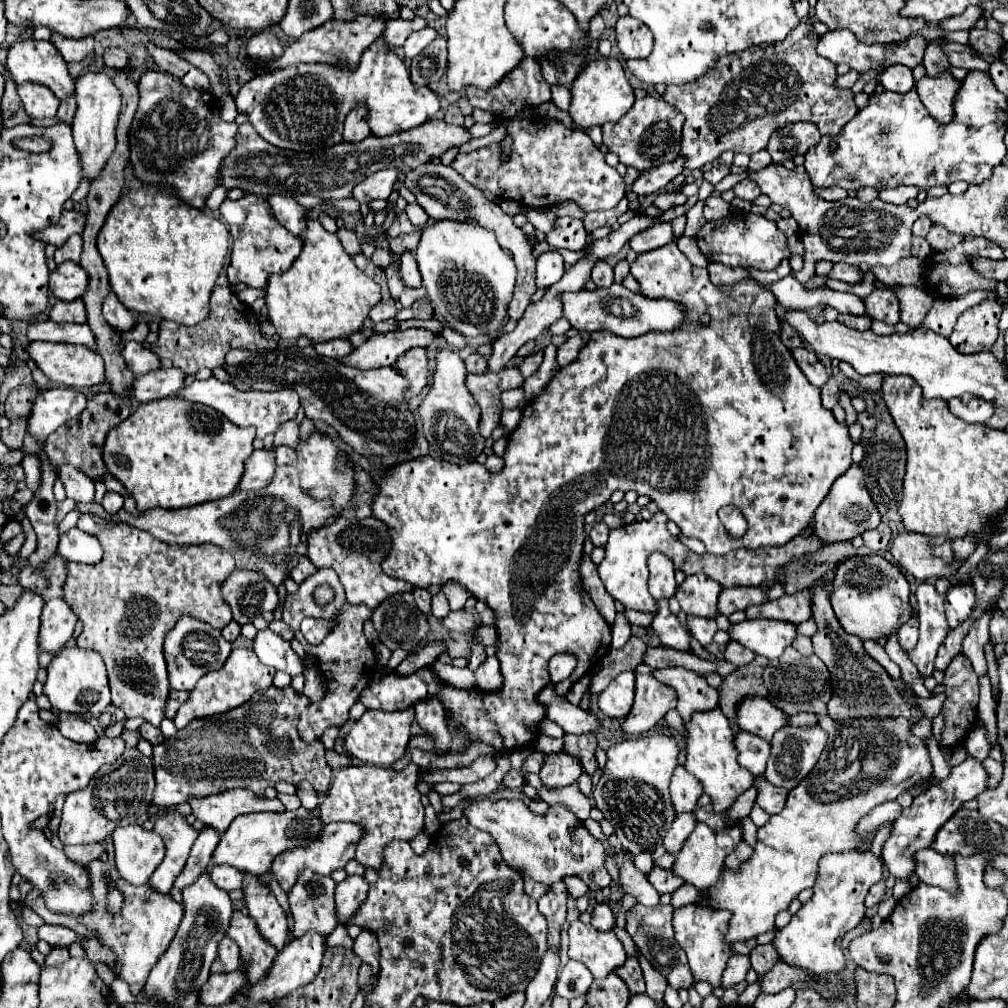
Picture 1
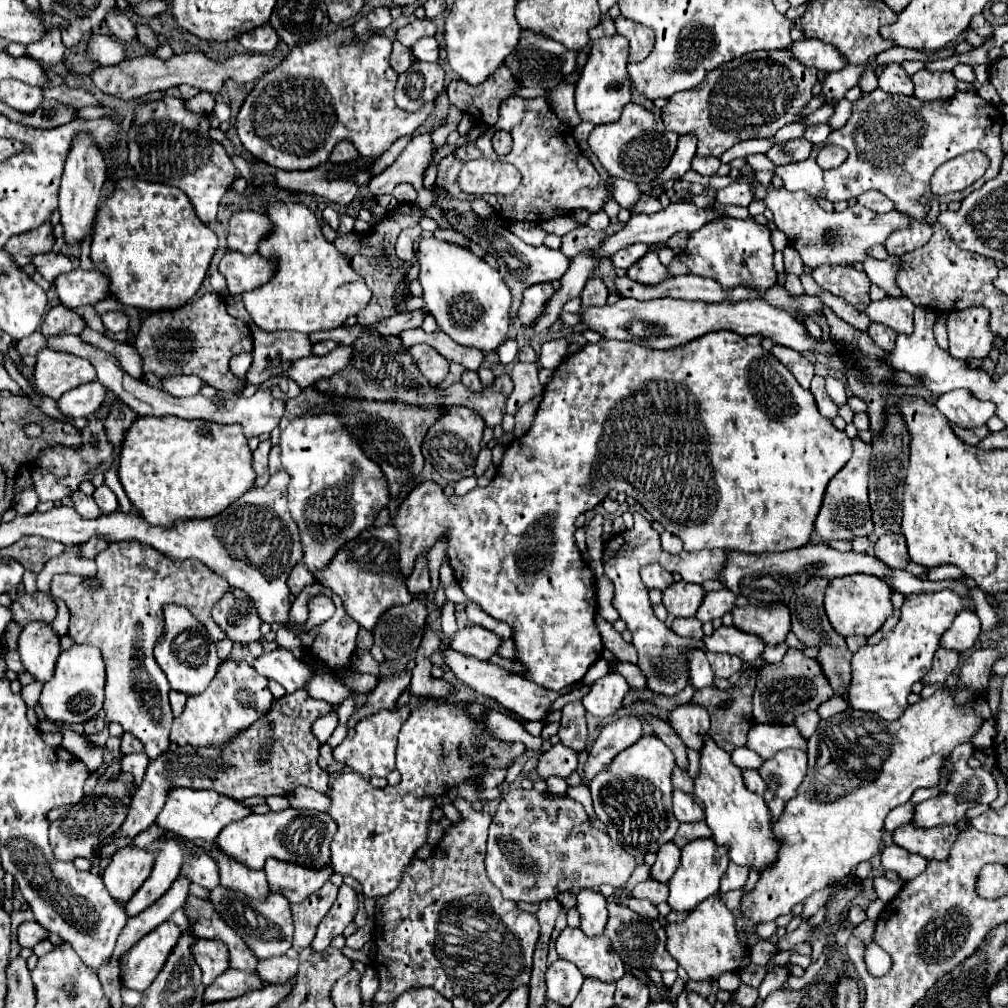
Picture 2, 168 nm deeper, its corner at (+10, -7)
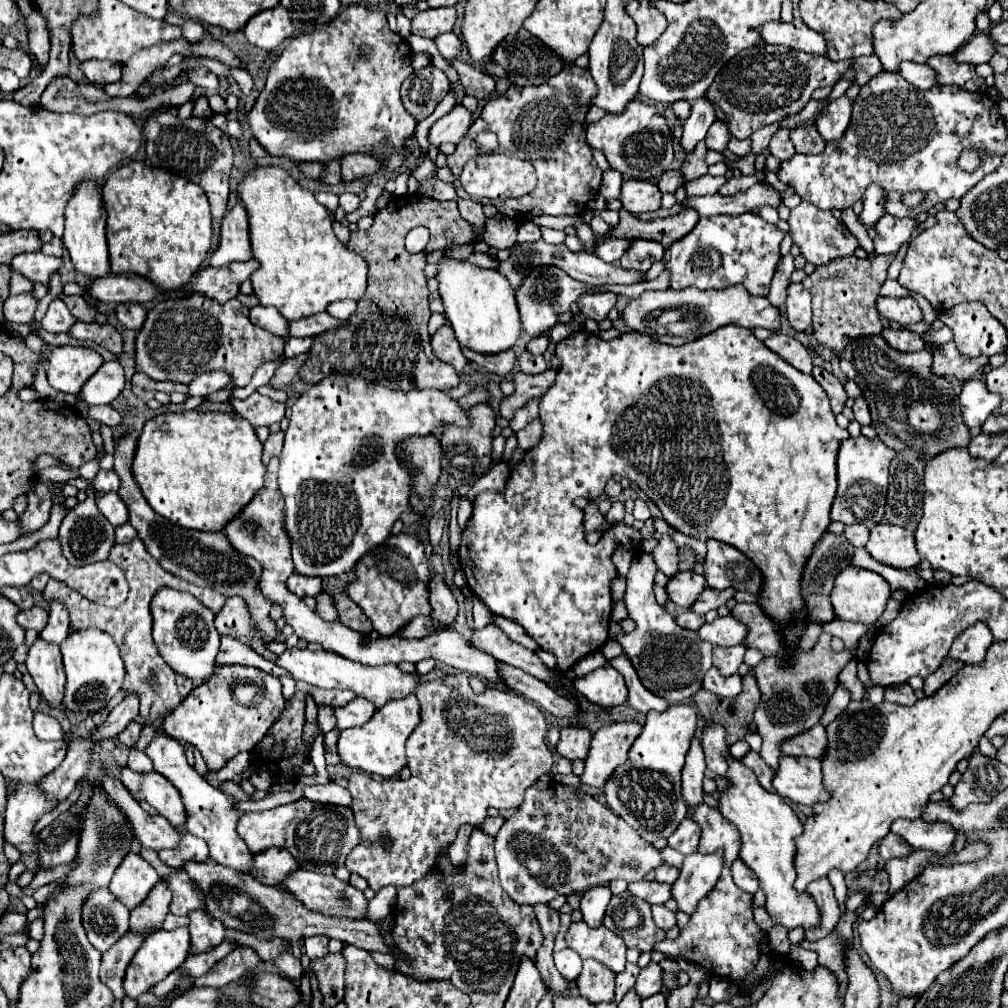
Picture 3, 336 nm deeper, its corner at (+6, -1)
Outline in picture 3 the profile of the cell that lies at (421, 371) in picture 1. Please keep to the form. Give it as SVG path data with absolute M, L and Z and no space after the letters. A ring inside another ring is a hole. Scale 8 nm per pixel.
M443 324L435 336L431 338L431 346L433 352L439 360L451 364L457 372L461 372L467 364L467 358L461 352L461 346L457 344L457 338L453 336L453 328L449 328L449 324Z

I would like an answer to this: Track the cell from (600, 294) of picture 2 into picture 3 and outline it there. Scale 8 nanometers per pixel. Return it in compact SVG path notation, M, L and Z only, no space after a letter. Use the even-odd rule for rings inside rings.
M605 292L605 294L583 294L577 302L579 310L587 316L593 318L597 322L605 320L609 310L617 304L617 294L613 292Z

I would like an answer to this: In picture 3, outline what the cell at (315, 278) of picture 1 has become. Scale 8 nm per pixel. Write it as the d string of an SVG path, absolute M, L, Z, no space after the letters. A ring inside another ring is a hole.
M259 166L249 172L237 186L239 200L243 202L249 218L249 236L253 258L261 264L259 270L251 274L255 296L263 306L273 306L287 320L301 320L311 314L323 312L327 304L335 300L359 300L367 290L367 262L351 252L331 228L331 216L325 206L321 206L315 196L301 188L283 168L279 166Z

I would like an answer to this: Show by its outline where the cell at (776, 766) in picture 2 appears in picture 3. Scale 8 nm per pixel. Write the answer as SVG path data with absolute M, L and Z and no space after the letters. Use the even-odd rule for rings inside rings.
M781 756L773 786L781 798L791 800L793 804L815 806L829 800L829 790L823 786L821 762L813 758Z

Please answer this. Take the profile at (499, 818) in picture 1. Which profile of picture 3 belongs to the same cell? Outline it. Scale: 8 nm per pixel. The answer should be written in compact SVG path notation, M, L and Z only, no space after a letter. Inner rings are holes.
M537 780L527 788L525 802L517 810L517 816L505 820L495 836L495 856L501 886L517 904L549 904L555 896L583 894L589 888L607 886L615 878L637 882L663 862L661 852L653 844L645 842L635 828L629 828L629 824L625 824L625 820L621 820L613 810L593 796L563 786L555 780Z

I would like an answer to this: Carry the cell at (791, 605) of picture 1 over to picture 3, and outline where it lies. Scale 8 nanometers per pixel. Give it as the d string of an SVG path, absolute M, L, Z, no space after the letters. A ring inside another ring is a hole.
M737 604L731 610L731 616L747 626L747 640L743 642L745 648L757 648L765 658L777 656L781 652L783 634L765 616L759 604Z

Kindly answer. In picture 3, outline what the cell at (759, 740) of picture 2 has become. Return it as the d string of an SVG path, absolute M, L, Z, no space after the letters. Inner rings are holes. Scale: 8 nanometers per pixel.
M817 724L809 732L803 732L801 736L787 740L781 746L783 754L787 756L803 756L803 758L815 758L815 760L823 760L825 748L827 748L827 732L825 732L825 726L821 724Z

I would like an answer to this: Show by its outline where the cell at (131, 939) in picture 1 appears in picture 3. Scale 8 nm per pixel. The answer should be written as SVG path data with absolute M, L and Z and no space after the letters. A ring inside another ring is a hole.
M175 928L175 930L163 930L163 934L151 934L143 946L133 956L127 974L125 974L125 994L129 998L137 998L143 992L149 992L157 982L167 978L173 970L177 970L185 958L191 954L191 940L187 928Z

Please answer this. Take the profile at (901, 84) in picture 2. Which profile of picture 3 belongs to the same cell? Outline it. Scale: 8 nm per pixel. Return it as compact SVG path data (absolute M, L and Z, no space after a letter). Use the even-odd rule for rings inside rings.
M903 62L901 68L899 68L899 74L911 82L913 86L921 88L921 90L929 90L933 88L937 82L935 82L935 72L931 68L927 68L925 64L913 64L913 62Z

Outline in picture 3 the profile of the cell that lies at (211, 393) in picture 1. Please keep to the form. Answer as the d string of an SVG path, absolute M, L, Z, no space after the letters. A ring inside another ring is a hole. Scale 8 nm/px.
M253 392L247 400L229 400L237 414L247 418L255 428L257 426L271 426L273 422L281 422L285 416L285 404L273 402L271 398Z

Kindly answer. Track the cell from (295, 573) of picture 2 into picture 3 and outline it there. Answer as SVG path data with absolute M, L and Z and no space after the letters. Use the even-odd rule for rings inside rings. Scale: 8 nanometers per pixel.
M293 572L287 580L287 588L299 596L299 598L305 598L305 596L317 596L321 592L321 580L317 578L309 578L309 576L301 576L297 572Z

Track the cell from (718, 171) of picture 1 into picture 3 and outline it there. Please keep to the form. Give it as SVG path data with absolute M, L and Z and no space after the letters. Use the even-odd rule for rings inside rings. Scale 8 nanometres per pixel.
M715 120L715 124L709 128L707 138L705 138L707 148L709 148L709 150L715 150L715 152L723 152L723 150L727 148L729 140L731 140L731 136L729 136L727 124L721 122L721 120Z

